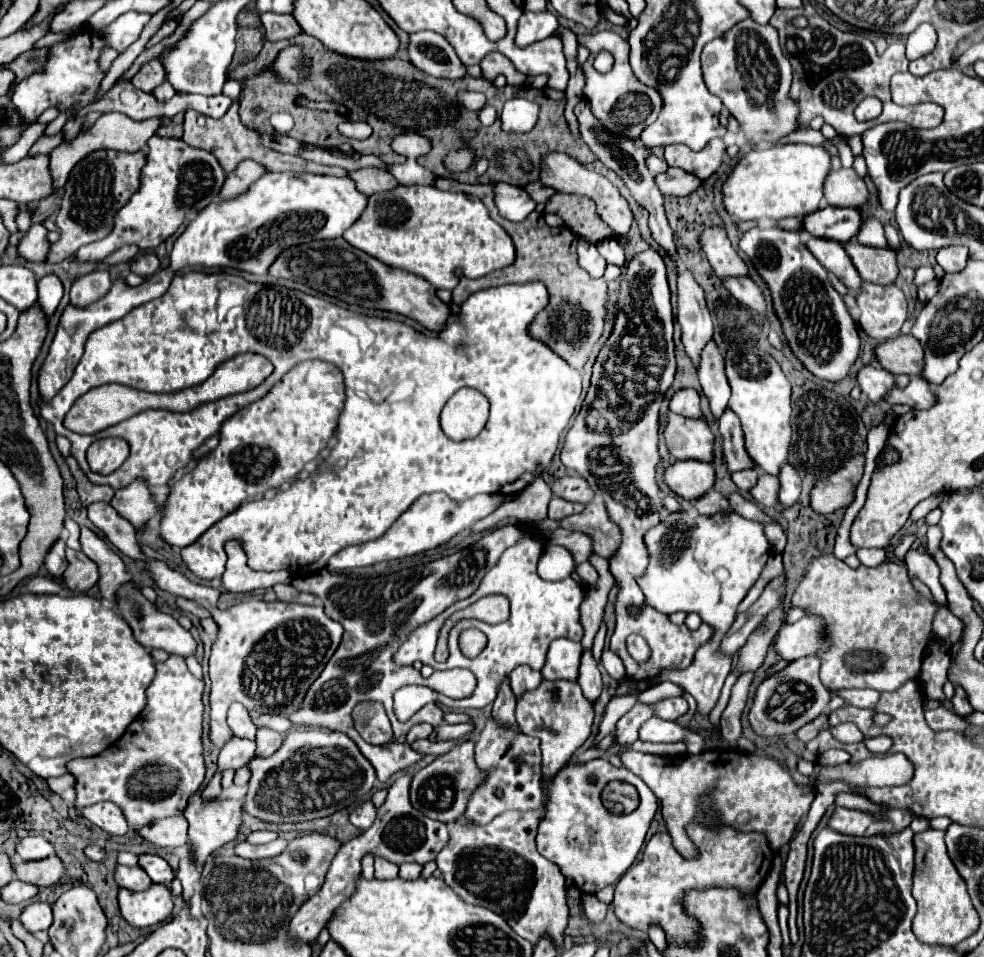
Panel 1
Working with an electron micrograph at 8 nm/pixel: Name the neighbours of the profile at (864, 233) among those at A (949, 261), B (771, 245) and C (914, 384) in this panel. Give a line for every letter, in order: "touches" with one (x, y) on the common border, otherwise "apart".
A: apart
B: apart
C: apart

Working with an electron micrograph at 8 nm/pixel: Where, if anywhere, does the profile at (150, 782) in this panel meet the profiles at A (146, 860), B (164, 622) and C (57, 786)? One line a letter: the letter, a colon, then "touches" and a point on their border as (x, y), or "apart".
A: apart
B: touches (178, 655)
C: touches (73, 788)

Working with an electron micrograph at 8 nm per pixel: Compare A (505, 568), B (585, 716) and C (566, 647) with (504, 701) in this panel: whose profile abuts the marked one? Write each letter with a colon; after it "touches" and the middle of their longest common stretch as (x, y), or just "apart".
A: touches (497, 689)
B: touches (514, 714)
C: apart

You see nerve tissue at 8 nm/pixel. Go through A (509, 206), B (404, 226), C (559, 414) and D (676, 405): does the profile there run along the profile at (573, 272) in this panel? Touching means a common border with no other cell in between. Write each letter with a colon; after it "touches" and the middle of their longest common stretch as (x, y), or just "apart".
A: touches (505, 217)
B: touches (494, 221)
C: touches (534, 318)
D: apart

